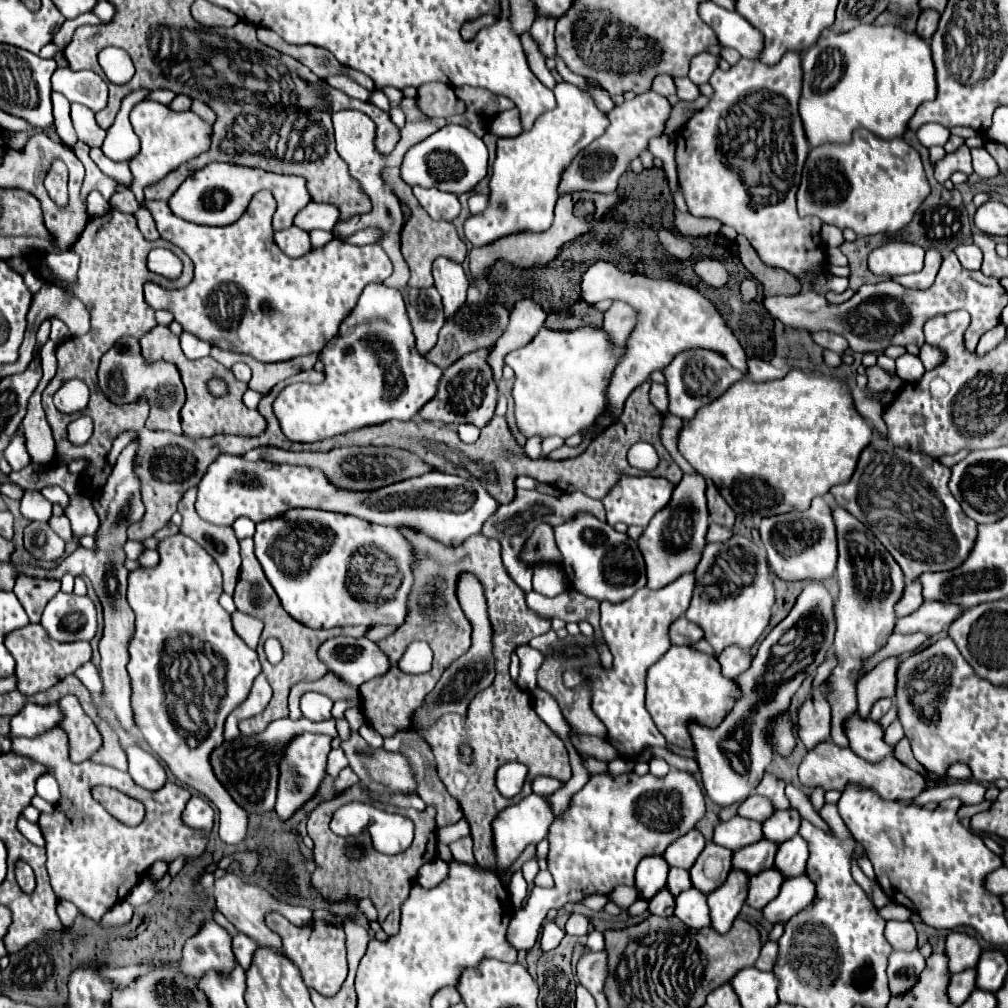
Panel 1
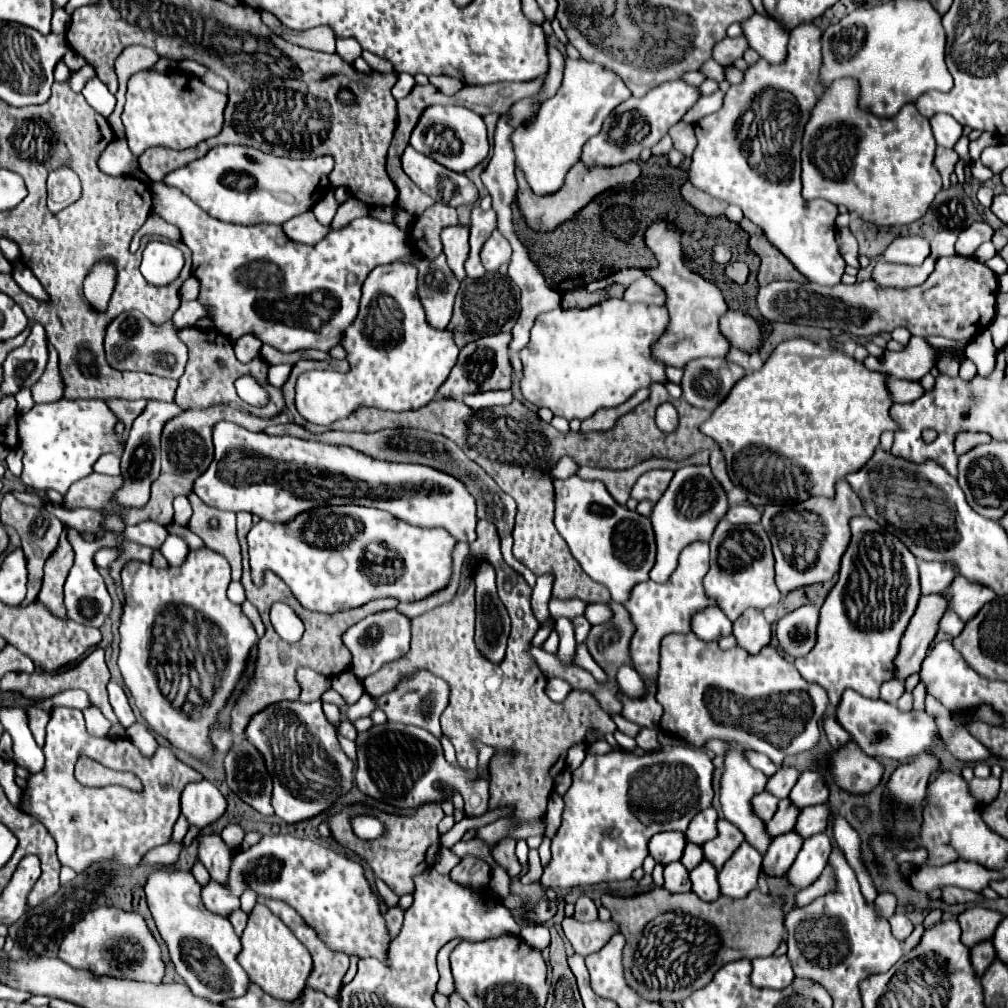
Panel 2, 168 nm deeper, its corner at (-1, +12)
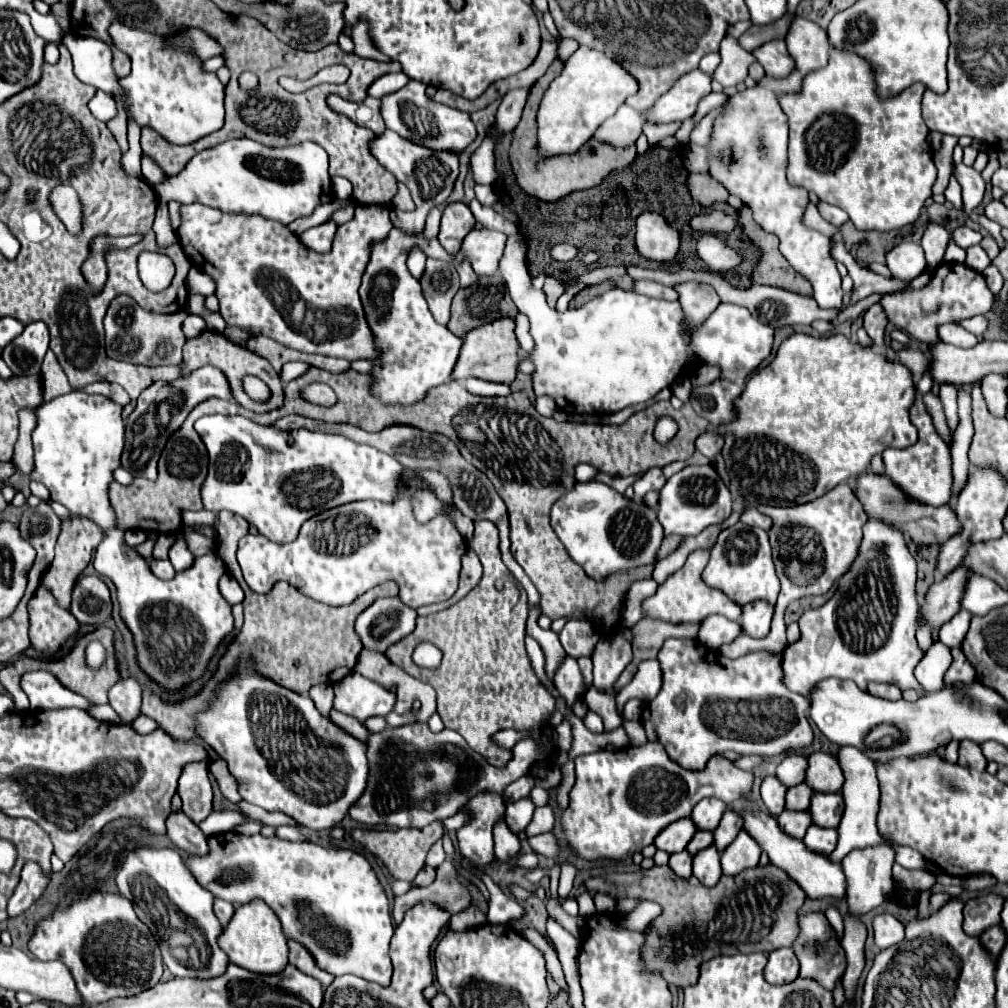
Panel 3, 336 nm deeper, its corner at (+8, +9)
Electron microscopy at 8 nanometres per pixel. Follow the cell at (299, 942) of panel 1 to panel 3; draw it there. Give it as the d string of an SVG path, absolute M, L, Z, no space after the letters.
M288 941L288 949L290 949L290 953L288 953L288 963L290 965L296 965L302 973L306 973L310 977L316 977L324 987L328 987L334 981L330 977L330 973L318 969L318 965L314 963L312 955L306 949L302 949L302 945L298 945L296 941Z

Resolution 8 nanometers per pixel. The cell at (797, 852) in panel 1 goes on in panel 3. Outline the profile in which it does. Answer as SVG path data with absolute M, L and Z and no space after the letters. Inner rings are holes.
M816 793L812 797L810 813L812 813L812 823L820 827L836 827L838 819L842 819L842 793ZM838 805L840 805L840 815L838 815Z

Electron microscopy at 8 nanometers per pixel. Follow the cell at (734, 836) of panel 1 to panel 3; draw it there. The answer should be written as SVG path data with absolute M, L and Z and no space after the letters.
M766 777L760 787L760 795L764 805L772 815L780 815L786 809L786 785L778 781L778 777Z

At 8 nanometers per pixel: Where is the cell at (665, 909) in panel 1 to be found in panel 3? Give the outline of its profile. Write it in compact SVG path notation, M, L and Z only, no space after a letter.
M680 851L680 853L672 853L670 857L670 867L676 875L688 879L692 873L692 855L688 851Z

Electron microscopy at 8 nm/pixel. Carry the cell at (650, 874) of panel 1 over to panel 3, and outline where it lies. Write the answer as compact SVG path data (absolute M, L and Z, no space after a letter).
M684 817L682 821L674 821L674 825L662 829L662 833L658 833L654 843L658 849L664 849L668 853L678 853L686 849L688 841L694 837L696 831L698 827L694 825L694 821L690 821L690 817Z

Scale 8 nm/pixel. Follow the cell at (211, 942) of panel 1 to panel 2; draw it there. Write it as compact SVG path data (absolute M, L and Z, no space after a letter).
M291 834L263 836L249 850L233 854L227 888L211 880L201 890L203 904L207 910L213 910L213 914L229 918L231 910L239 908L239 896L245 886L261 886L261 896L277 898L293 906L331 950L341 950L349 956L357 954L359 958L375 956L385 960L389 936L379 914L377 894L363 876L363 868L331 848Z

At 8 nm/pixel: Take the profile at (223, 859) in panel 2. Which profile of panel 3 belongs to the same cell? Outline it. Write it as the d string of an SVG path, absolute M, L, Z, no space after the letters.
M172 811L170 817L166 817L166 831L174 845L178 849L184 849L188 855L208 853L206 835L194 821L190 821L190 817L186 817L186 813Z

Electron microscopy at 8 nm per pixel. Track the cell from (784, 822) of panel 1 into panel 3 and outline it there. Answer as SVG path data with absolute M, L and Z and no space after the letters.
M812 753L806 783L816 793L836 793L844 785L844 773L838 765L838 757L830 753Z

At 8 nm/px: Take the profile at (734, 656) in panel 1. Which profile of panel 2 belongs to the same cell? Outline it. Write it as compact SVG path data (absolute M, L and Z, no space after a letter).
M745 610L733 622L733 636L737 646L747 650L747 654L759 654L759 650L771 640L771 624L765 622L759 610Z

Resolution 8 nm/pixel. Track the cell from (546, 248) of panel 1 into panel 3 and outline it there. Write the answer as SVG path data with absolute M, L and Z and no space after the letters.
M556 59L554 65L550 65L550 69L544 73L544 77L540 77L528 97L528 103L524 107L522 119L518 123L518 127L514 129L514 141L512 141L512 149L510 149L510 163L512 169L516 173L516 181L518 185L530 193L532 197L538 197L542 201L558 201L562 199L566 193L578 191L578 189L590 189L596 187L598 183L602 183L602 179L606 175L610 175L614 169L624 169L628 167L634 157L636 157L636 147L630 145L626 149L618 149L614 145L606 145L598 139L590 139L586 141L586 145L582 145L582 149L578 149L578 153L570 153L570 155L562 155L562 157L538 157L538 141L536 141L536 113L538 113L538 105L540 99L544 95L544 91L548 89L548 85L560 75L564 67L564 61Z

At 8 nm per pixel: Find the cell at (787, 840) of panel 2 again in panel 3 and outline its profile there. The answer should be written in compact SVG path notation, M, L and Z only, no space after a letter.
M786 809L780 817L778 817L778 825L782 827L784 833L790 833L792 837L804 837L806 829L812 825L810 821L810 811L794 811L794 809Z

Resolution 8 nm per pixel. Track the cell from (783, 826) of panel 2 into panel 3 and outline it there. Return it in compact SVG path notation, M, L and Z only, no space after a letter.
M806 783L796 785L794 789L788 789L786 809L808 809L812 795L814 795L814 791L812 791L810 785L806 785Z

